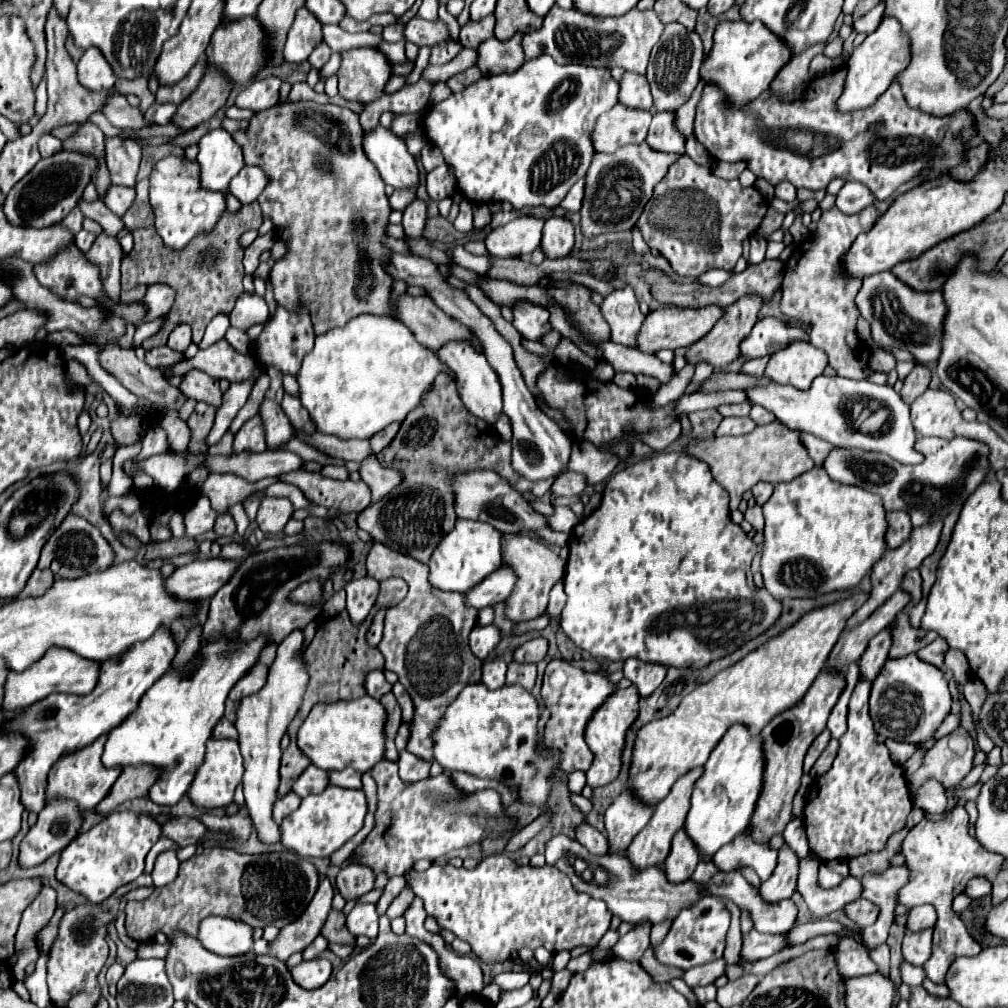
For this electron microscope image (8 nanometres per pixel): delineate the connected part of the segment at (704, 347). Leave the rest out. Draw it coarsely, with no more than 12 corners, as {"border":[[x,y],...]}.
{"border":[[748,293],[686,353],[724,367],[758,321],[764,299]]}

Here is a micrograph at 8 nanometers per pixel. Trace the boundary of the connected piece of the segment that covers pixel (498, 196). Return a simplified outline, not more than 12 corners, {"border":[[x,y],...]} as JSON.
{"border":[[610,67],[484,75],[424,129],[468,201],[558,207]]}

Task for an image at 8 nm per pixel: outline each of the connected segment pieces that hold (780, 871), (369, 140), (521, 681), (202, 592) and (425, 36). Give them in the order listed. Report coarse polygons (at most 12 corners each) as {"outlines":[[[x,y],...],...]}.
{"outlines":[[[784,843],[772,877],[760,885],[776,903],[796,891],[800,857]],[[388,127],[362,135],[384,183],[418,185],[416,159]],[[536,663],[508,665],[506,683],[534,687]],[[198,559],[178,567],[168,591],[212,597],[240,567],[234,559]],[[442,19],[408,21],[404,35],[408,41],[434,47],[452,41]]]}

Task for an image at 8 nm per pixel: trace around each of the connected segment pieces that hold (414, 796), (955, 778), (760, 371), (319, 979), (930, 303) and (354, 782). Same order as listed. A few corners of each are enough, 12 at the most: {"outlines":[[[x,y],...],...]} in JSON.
{"outlines":[[[384,759],[352,863],[388,879],[518,825],[496,789],[446,771],[404,783]],[[958,727],[936,741],[908,777],[916,791],[948,789],[970,773],[974,739]],[[770,356],[746,361],[740,371],[761,377]],[[322,957],[292,967],[294,981],[316,989],[330,979],[332,965]],[[894,273],[864,279],[856,307],[876,349],[940,357],[940,291]],[[352,767],[328,771],[330,783],[346,789],[362,789],[360,773]]]}

